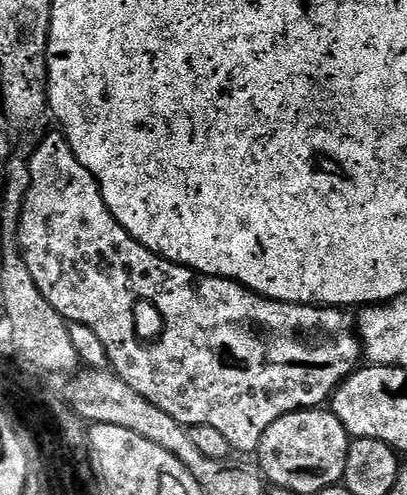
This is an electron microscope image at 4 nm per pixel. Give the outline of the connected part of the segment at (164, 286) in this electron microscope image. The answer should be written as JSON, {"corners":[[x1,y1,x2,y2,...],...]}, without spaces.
{"corners":[[46,132,42,136,38,146,29,159,29,174,31,183,25,191,25,203,21,207,21,232,19,240,25,254,27,271,31,271,31,279,39,287,43,299,59,311,69,323,83,323,83,327,91,327,95,335,107,347,107,359,109,369,117,374,127,387,139,391,143,399,155,403,162,411,167,411,171,419,175,419,183,426,206,425,216,427,227,438,230,450,241,453,256,454,259,443,263,439,263,431,288,413,294,413,297,409,316,409,324,406,332,398,333,392,345,382,353,373,357,372,363,361,363,346,361,338,355,332,355,321,352,316,348,317,346,310,341,307,318,307,315,305,292,305,286,301,273,301,269,297,261,297,253,293,238,281,228,281,226,277,208,277,206,273,196,273,185,265,177,265,173,261,163,259,158,253,152,253,147,247,140,245,119,222,113,218,107,203,103,199,97,180,79,163,79,159,73,153,69,140,64,132]]}

